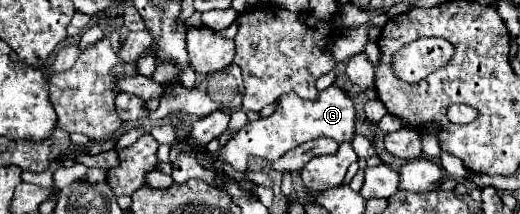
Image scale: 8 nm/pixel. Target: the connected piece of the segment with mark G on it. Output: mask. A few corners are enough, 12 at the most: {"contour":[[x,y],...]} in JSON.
{"contour":[[335,84],[319,98],[281,94],[221,150],[235,170],[307,140],[353,142],[355,106]]}

